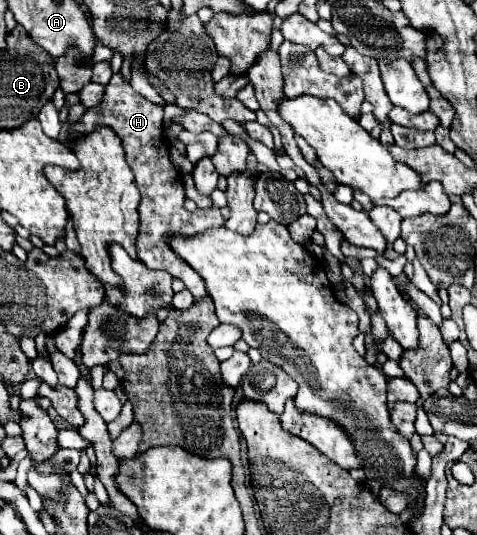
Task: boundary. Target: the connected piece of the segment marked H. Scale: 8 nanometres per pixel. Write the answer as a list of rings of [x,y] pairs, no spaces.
[[[115,72],[111,82],[107,84],[105,96],[99,102],[99,106],[89,108],[83,118],[77,124],[77,132],[83,130],[93,130],[93,126],[103,124],[111,126],[117,136],[123,140],[125,156],[127,162],[135,174],[137,188],[141,192],[141,204],[137,208],[139,212],[139,236],[137,236],[137,256],[139,260],[153,270],[165,270],[171,276],[179,278],[185,288],[193,294],[195,302],[205,300],[205,284],[201,282],[201,276],[191,270],[181,258],[177,258],[169,246],[167,238],[169,234],[199,234],[205,228],[213,226],[223,226],[225,218],[221,216],[217,206],[211,208],[197,208],[195,212],[189,212],[183,202],[185,202],[185,190],[181,182],[181,174],[175,170],[175,166],[169,160],[169,142],[163,136],[163,106],[153,104],[145,100],[141,94],[133,90],[133,86],[123,78],[121,72]]]

